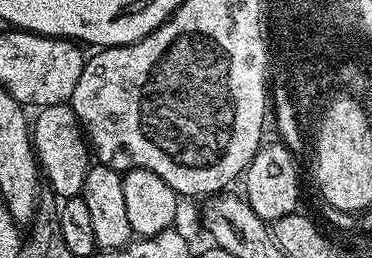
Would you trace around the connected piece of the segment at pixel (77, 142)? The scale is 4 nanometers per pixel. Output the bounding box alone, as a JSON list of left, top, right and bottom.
[31,104,91,198]

